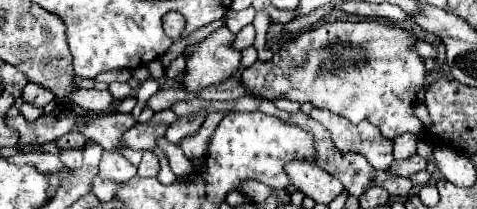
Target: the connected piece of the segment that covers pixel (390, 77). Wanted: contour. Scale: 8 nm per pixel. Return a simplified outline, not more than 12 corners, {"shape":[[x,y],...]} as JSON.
{"shape":[[325,22],[243,68],[257,98],[311,102],[389,140],[425,126],[421,40]]}

